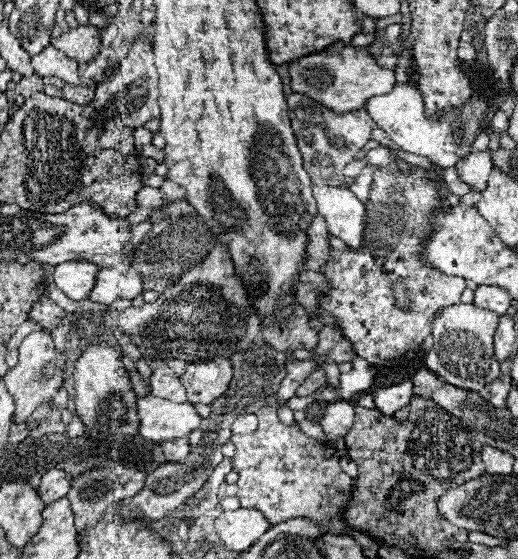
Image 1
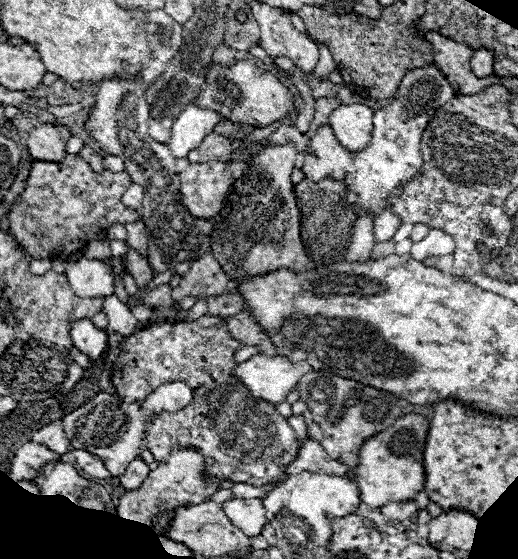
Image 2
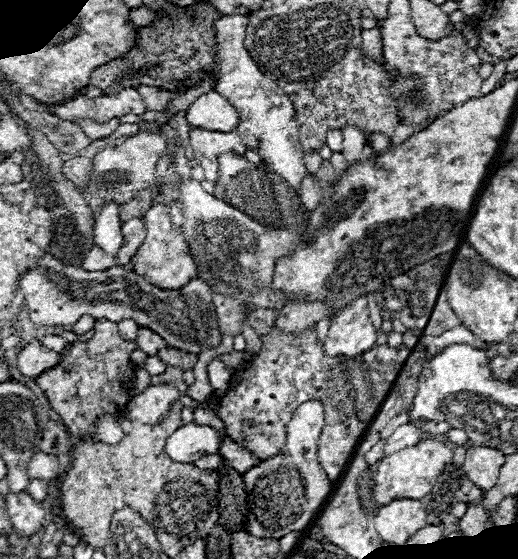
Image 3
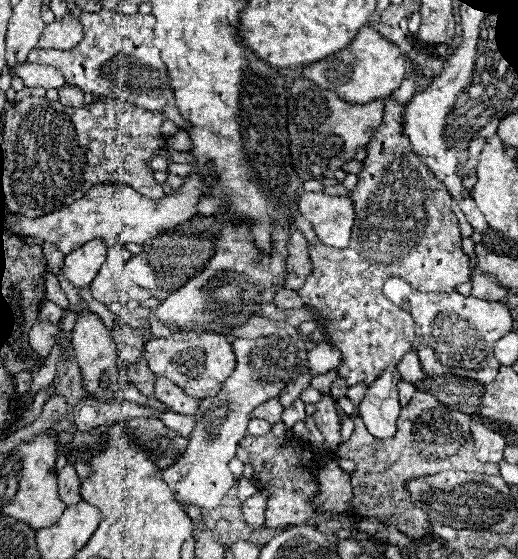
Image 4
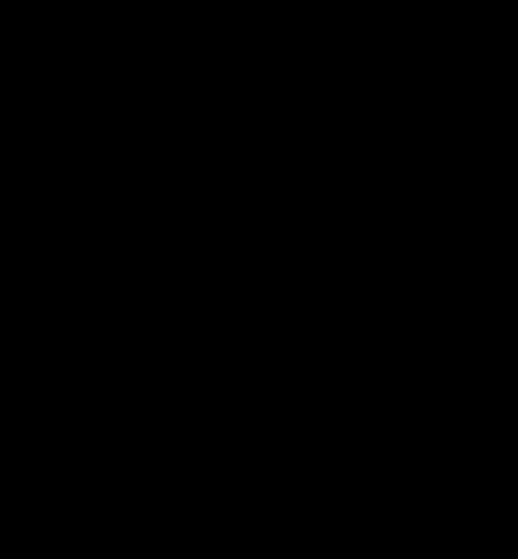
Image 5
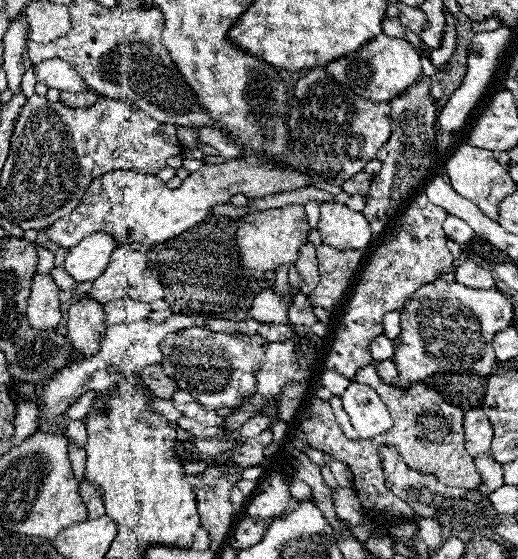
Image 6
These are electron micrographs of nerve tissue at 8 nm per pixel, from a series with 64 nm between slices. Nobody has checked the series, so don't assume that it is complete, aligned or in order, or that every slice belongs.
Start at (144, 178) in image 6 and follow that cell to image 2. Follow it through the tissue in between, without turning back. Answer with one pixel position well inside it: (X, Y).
(391, 158)

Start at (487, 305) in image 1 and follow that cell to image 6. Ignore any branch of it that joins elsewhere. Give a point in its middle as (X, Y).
(473, 275)

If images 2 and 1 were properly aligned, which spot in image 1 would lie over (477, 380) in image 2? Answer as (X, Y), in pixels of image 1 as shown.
(234, 44)

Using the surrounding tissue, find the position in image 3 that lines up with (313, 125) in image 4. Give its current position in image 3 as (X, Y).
(432, 280)

